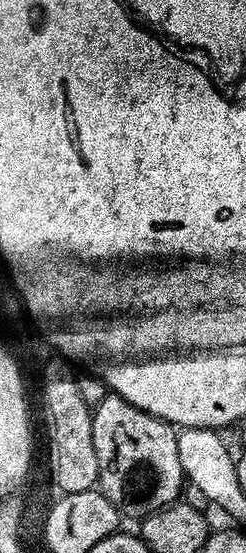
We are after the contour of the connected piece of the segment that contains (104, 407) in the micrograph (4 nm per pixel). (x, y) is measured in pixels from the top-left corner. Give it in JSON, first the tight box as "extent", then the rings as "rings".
{"extent":[92,392,184,515],"rings":[[[109,392],[102,403],[92,409],[92,447],[96,447],[98,464],[97,488],[123,514],[138,513],[149,515],[165,509],[179,500],[184,486],[180,455],[178,454],[178,433],[175,426],[162,421],[159,417],[140,411],[118,394]]]}

